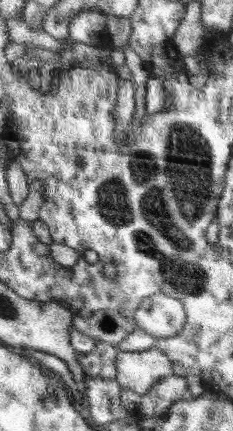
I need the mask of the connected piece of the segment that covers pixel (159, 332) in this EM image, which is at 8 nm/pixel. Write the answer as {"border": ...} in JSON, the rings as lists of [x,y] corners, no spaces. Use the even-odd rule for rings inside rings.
{"border":[[[164,293],[147,296],[135,312],[136,328],[154,338],[168,339],[178,334],[187,322],[183,304]]]}

